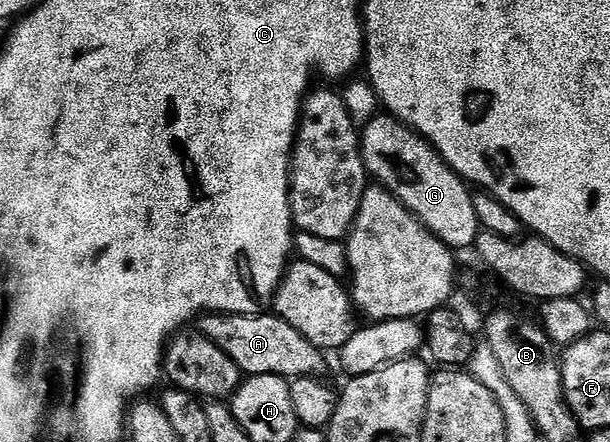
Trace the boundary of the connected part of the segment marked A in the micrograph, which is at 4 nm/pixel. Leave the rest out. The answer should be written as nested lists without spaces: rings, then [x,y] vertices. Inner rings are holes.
[[[274,312],[262,313],[208,313],[200,316],[198,328],[233,363],[237,363],[240,374],[256,377],[257,375],[273,375],[294,379],[297,377],[319,377],[327,369],[324,350],[319,349],[297,327],[289,327],[285,319],[276,317]]]

